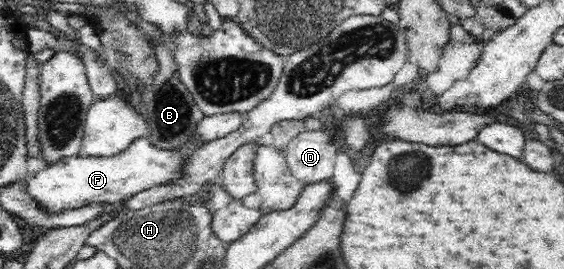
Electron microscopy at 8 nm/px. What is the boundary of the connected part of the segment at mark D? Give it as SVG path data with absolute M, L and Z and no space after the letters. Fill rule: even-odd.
M319 129L303 131L295 136L284 154L291 175L305 186L331 179L339 153L327 133Z

